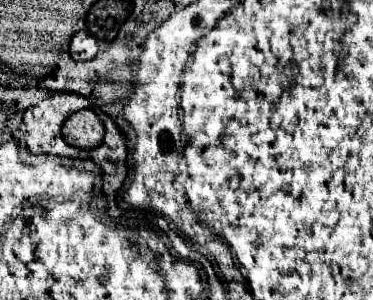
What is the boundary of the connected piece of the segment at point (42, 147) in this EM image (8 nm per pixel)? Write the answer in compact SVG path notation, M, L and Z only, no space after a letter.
M47 103L33 105L25 111L25 131L27 131L27 147L31 153L55 153L67 157L79 157L81 151L71 147L67 139L61 135L61 127L65 119L71 115L65 111L53 111Z

